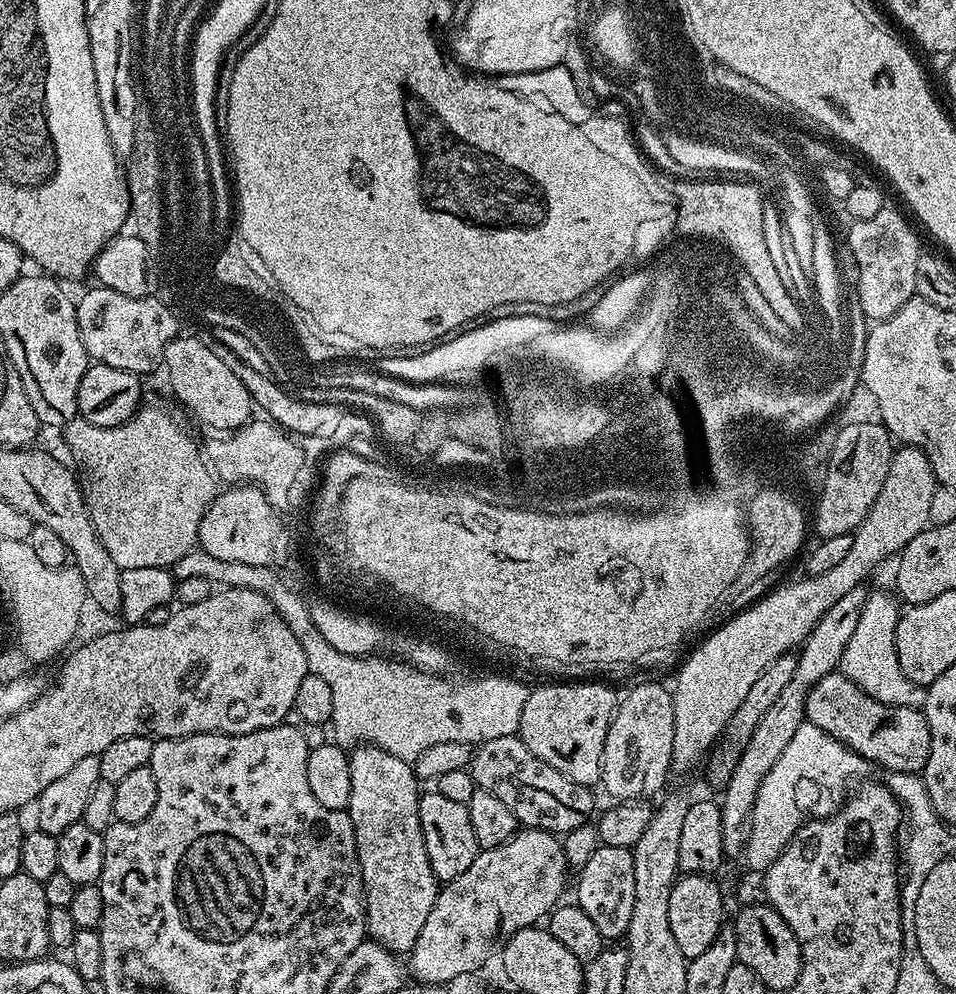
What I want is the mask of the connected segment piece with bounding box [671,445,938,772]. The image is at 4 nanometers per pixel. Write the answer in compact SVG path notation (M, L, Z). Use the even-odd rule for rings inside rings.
M903 445L893 451L890 469L887 470L886 481L882 484L882 490L878 492L874 506L870 514L859 524L853 533L852 546L840 564L828 570L820 570L817 576L808 576L805 580L792 580L781 588L765 594L761 600L756 600L745 612L737 614L733 620L728 620L713 636L708 636L688 656L688 661L680 668L676 676L676 688L671 689L674 702L674 746L672 747L672 768L675 771L688 772L700 758L707 752L712 742L727 729L732 721L734 710L742 706L746 693L754 687L758 674L774 658L782 654L799 649L808 635L814 630L814 626L830 610L835 602L847 593L847 591L859 587L862 581L882 560L897 555L901 549L909 544L910 539L919 534L929 525L930 505L938 487L936 475L933 474L933 466L926 458L925 452L912 445Z

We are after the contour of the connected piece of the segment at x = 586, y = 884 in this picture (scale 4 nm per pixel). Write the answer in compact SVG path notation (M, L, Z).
M598 846L594 854L590 854L590 862L579 869L578 876L580 881L576 884L575 903L590 914L605 941L619 941L616 939L627 933L630 914L634 914L634 858L631 851L618 846Z

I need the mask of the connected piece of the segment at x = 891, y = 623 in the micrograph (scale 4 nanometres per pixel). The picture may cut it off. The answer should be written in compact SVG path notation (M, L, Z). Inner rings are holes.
M891 591L888 592L868 592L862 618L858 620L858 626L854 629L850 642L846 642L839 671L878 702L893 704L899 708L920 708L924 702L926 688L925 685L910 682L910 678L902 674L896 649L896 623L901 618L902 608L897 597Z

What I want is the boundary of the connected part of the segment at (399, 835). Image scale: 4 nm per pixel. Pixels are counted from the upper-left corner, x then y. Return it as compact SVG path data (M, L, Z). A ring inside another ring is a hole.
M357 746L350 752L350 802L347 813L356 831L358 862L364 883L364 914L366 932L383 948L397 954L411 953L422 926L436 901L438 881L426 854L426 842L422 838L420 821L421 781L416 779L413 765L402 758L394 758L381 748Z

